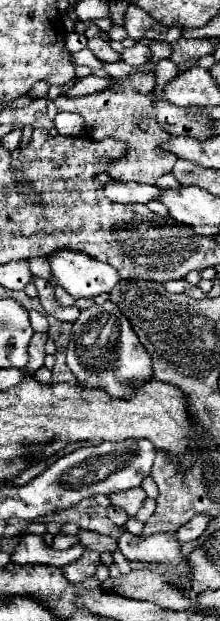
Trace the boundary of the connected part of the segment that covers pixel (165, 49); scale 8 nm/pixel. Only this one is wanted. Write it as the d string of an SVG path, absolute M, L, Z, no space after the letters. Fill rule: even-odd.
M147 38L140 40L141 43L145 43L152 51L152 59L150 63L157 65L161 60L169 58L172 54L172 48L168 44L150 44L147 42Z

